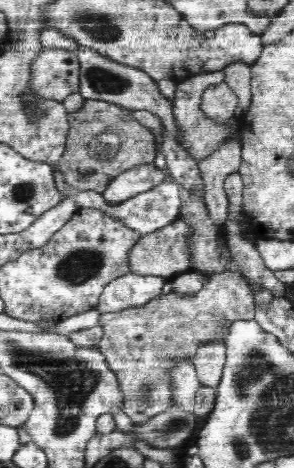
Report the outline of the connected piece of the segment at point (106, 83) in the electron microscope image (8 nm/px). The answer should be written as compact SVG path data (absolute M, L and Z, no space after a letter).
M46 27L40 33L40 38L41 47L66 49L78 56L80 76L78 92L80 92L83 99L107 101L133 111L150 111L162 120L165 131L170 132L173 136L179 136L179 127L175 124L172 102L166 100L166 96L160 92L160 88L156 84L157 81L152 80L150 76L146 75L146 72L115 62L113 59L106 57L105 54L90 49L89 46L78 45L76 38L60 33L57 29Z

